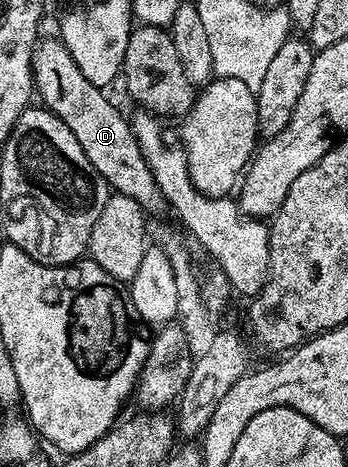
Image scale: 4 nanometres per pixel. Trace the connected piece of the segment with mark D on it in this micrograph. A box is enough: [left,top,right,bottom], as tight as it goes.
[31,38,165,214]

